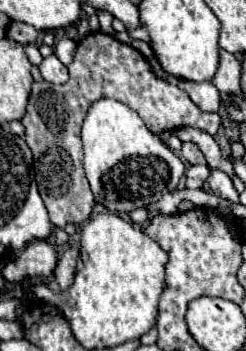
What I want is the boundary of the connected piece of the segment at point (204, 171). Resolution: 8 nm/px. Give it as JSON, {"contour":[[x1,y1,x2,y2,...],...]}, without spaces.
{"contour":[[189,166,189,170,185,172,187,176,187,188,201,188,207,182,209,176,209,166]]}

